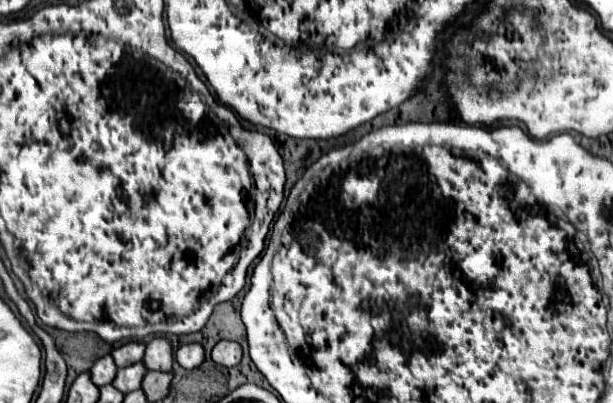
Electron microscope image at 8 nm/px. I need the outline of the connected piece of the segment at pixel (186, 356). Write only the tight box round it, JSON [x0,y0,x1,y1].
[175,343,205,369]

